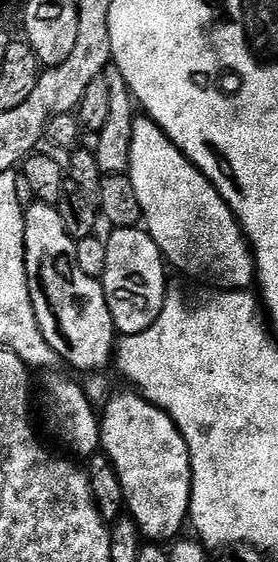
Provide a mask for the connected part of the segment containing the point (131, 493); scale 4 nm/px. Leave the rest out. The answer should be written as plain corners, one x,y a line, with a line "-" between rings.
112,392
106,398
101,409
101,449
113,463
125,491
126,512
135,520
140,534
151,543
171,543
180,536
179,533
189,521
191,511
191,456
189,447
181,431
153,403
145,400
141,394

